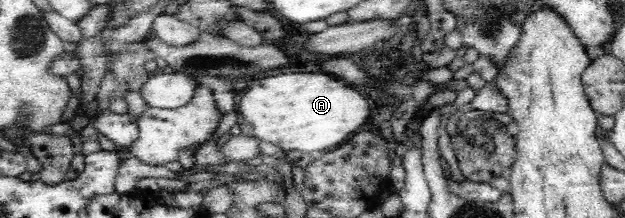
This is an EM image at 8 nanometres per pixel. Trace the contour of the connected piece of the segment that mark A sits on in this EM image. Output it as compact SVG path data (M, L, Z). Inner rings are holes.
M278 72L268 77L250 81L244 90L237 112L244 122L252 124L254 136L264 142L272 142L283 151L299 151L300 154L317 155L345 143L362 124L368 122L370 105L368 99L342 80L323 72Z

